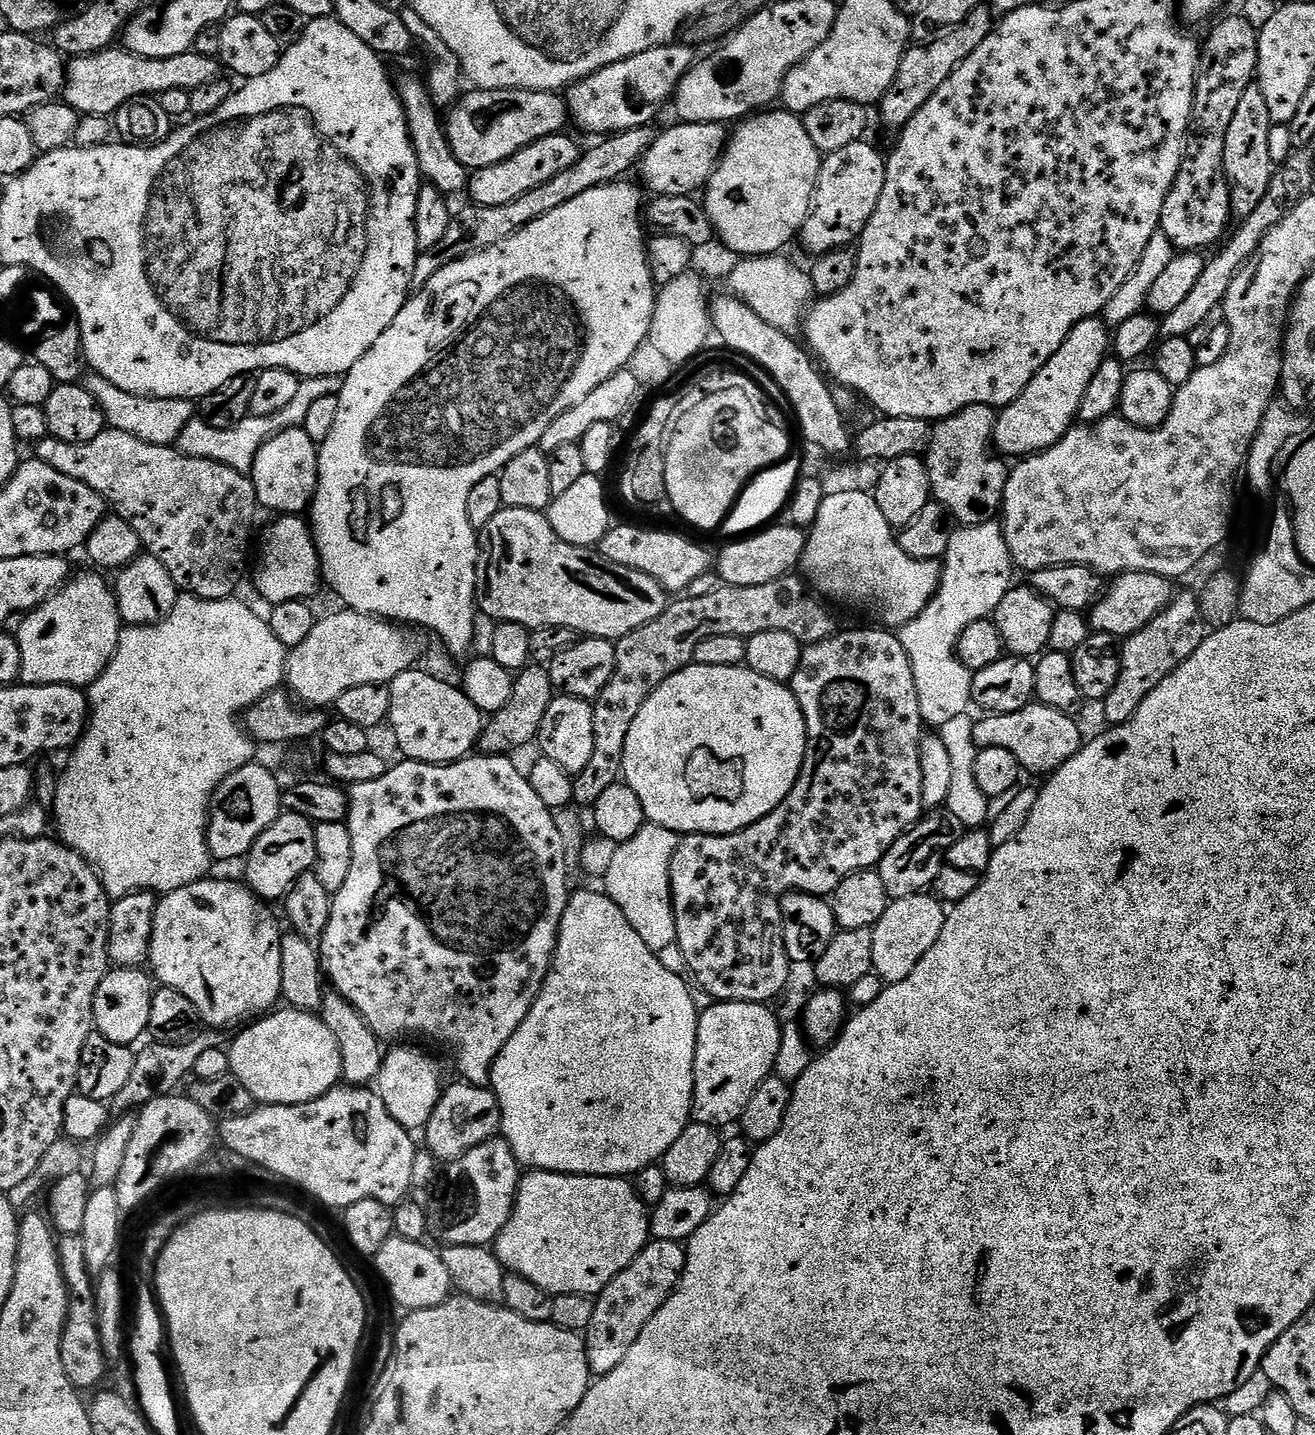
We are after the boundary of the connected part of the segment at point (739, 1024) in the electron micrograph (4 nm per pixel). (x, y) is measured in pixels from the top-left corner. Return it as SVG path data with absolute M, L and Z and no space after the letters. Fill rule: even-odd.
M726 1000L716 1002L709 1009L699 1013L696 1053L694 1054L694 1098L692 1100L692 1120L717 1130L724 1130L727 1124L735 1125L746 1110L746 1102L754 1098L754 1090L762 1086L768 1076L773 1075L776 1055L780 1045L782 1020L771 1012L767 1003L751 1004Z

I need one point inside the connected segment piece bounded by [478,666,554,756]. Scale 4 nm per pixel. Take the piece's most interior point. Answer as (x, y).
(513, 727)

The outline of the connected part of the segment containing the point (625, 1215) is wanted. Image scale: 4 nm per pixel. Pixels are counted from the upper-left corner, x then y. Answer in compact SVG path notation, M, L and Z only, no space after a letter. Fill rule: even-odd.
M532 1170L521 1179L519 1188L516 1189L516 1204L512 1208L510 1218L506 1222L504 1229L497 1234L494 1241L494 1251L496 1257L502 1262L502 1266L514 1276L521 1276L534 1286L542 1286L553 1296L565 1296L566 1294L582 1294L593 1298L599 1296L600 1291L608 1285L638 1254L647 1246L650 1239L650 1212L644 1203L638 1198L635 1187L627 1179L618 1176L567 1176L565 1172L542 1172Z

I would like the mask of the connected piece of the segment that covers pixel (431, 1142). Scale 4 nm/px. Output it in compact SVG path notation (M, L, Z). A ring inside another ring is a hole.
M459 1082L443 1089L430 1122L422 1129L422 1136L428 1139L428 1148L440 1162L457 1160L463 1152L493 1139L500 1132L500 1107L491 1087Z

